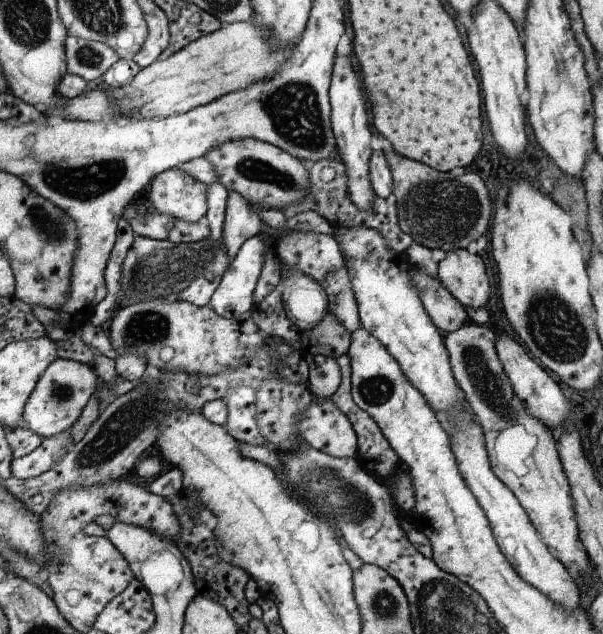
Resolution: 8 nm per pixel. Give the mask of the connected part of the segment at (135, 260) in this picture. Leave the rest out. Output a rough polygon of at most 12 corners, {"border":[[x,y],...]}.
{"border":[[209,188],[210,238],[137,235],[116,310],[183,301],[204,307],[233,262],[223,240],[230,190]]}

